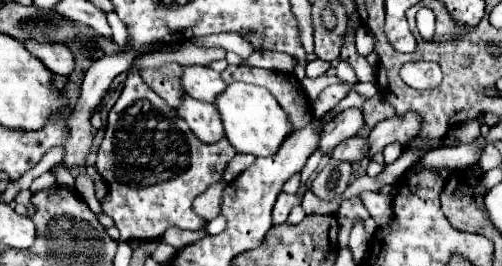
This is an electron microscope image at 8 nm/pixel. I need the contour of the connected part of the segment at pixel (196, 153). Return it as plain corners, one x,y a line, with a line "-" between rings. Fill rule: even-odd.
128,70
124,90
108,114
108,126
96,158
96,172
106,180
110,190
102,202
102,210
114,220
116,228
120,230
118,240
158,240
170,226
178,226
184,230
200,230
206,220
192,210
192,202
212,184
222,182
226,164
234,158
234,154
236,150
232,148
232,144
228,144
226,138
216,144
200,142
188,128
188,124
176,116
176,110
172,110
142,80
140,72

